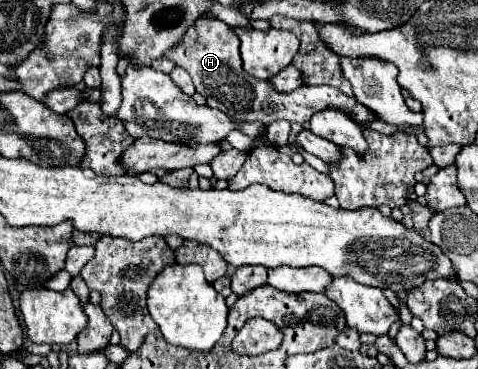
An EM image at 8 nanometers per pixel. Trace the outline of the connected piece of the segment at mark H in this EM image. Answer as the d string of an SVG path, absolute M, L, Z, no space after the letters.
M206 16L204 20L196 20L196 24L188 30L188 36L184 36L184 40L180 40L180 44L172 48L172 52L168 52L166 58L190 72L196 84L196 92L200 92L206 98L206 106L220 108L236 120L262 122L266 126L276 120L306 124L316 112L326 108L342 110L358 124L378 120L378 116L372 110L364 108L356 98L350 98L332 86L300 86L290 94L276 92L272 84L268 84L266 80L256 80L244 72L240 64L238 46L238 36L228 24L214 16Z

